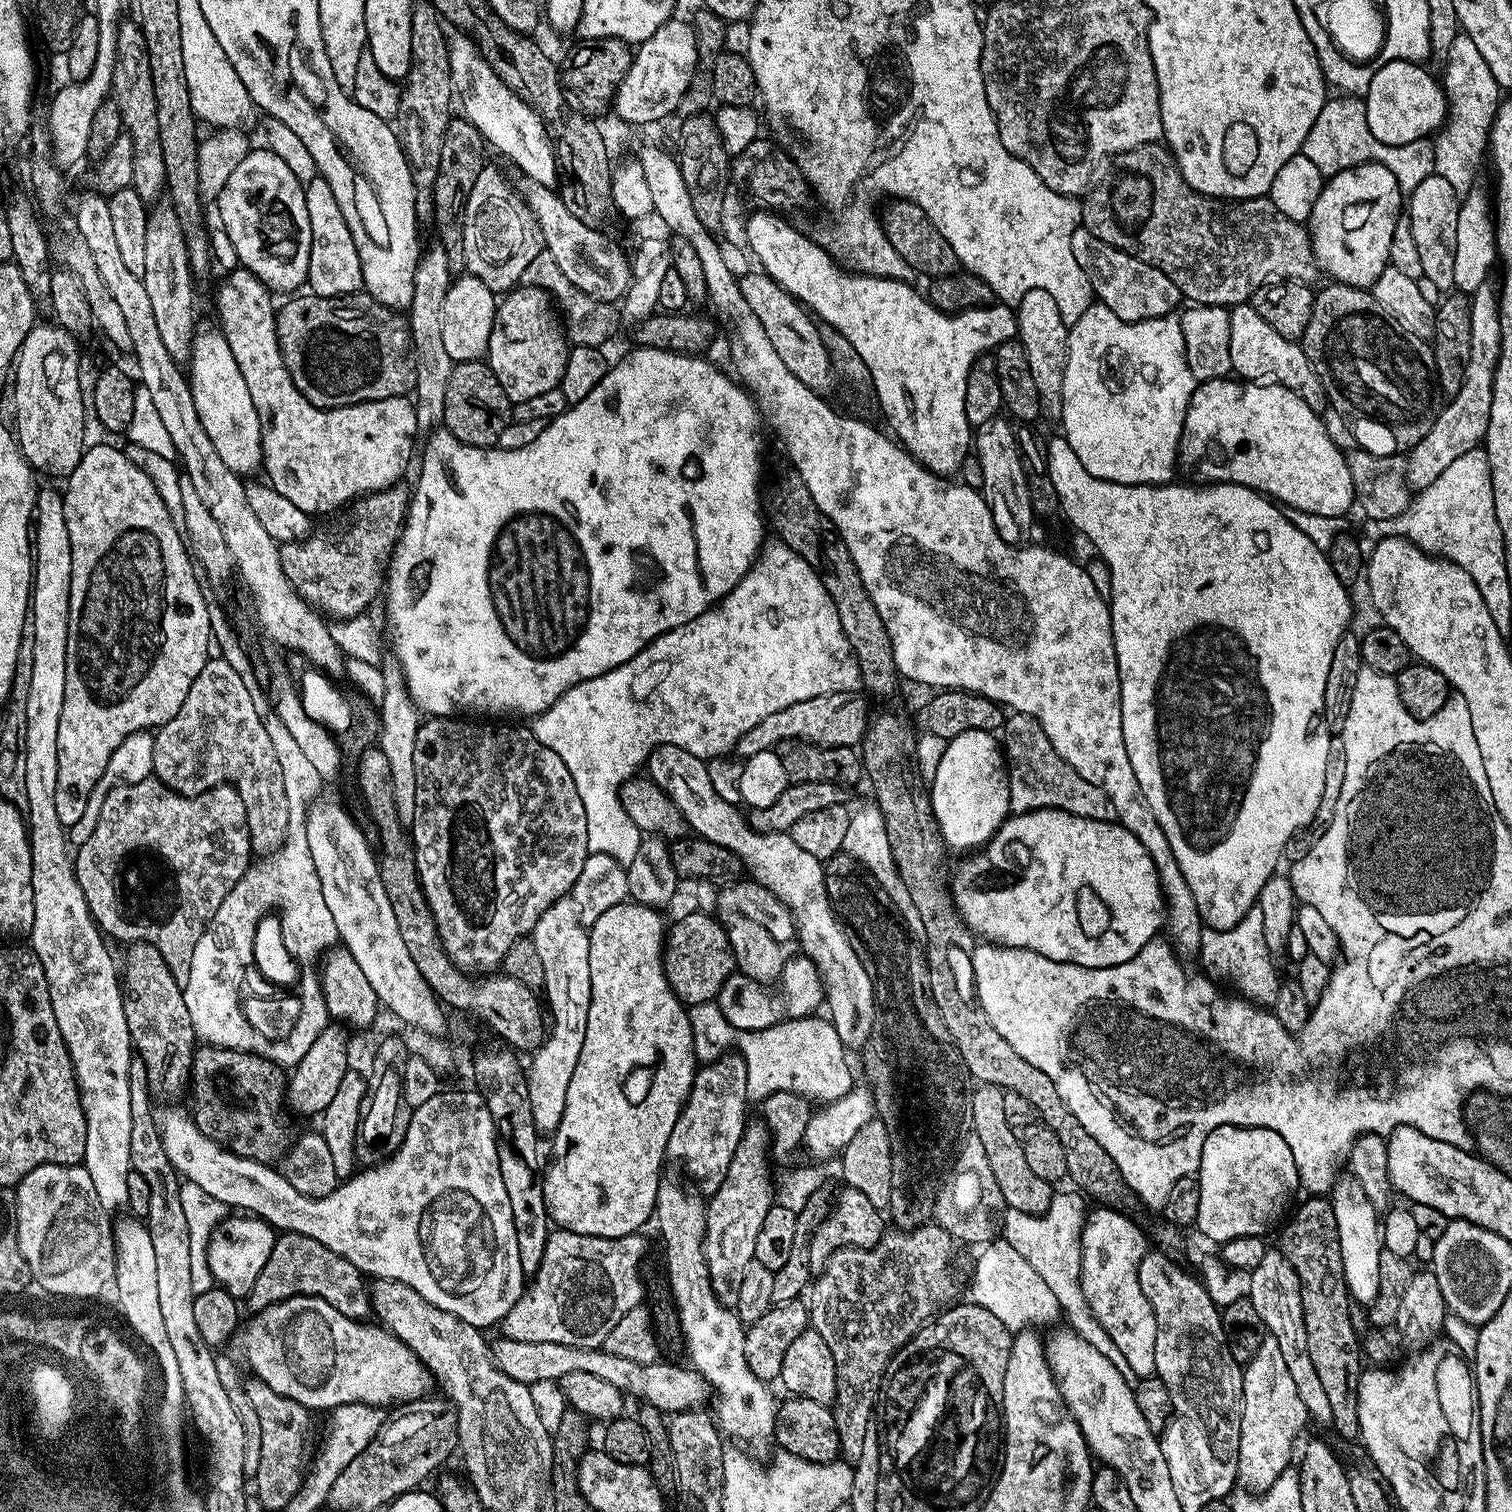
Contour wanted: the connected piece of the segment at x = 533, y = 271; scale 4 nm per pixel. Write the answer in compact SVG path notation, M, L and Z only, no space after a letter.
M543 250L522 273L519 283L530 288L541 288L557 302L559 309L565 316L566 338L572 346L600 348L604 346L612 335L616 332L616 324L618 325L618 308L611 301L592 300L576 286L571 284L566 278L566 274L562 274L562 270L558 270L558 266L554 262L554 254L550 254L547 250Z

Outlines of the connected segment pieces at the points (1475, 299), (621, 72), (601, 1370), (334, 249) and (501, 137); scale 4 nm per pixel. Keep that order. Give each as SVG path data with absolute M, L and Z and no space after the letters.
M1491 283L1481 285L1476 292L1471 293L1470 303L1470 358L1466 362L1466 374L1462 378L1462 386L1458 390L1458 394L1454 394L1447 401L1448 405L1441 407L1436 414L1434 426L1430 426L1430 434L1426 434L1426 438L1422 438L1422 442L1418 442L1410 449L1406 456L1406 475L1408 477L1409 489L1419 490L1430 486L1430 482L1434 482L1434 478L1438 478L1438 474L1442 474L1442 470L1446 470L1446 466L1450 466L1450 462L1454 462L1454 458L1459 458L1462 454L1466 454L1466 450L1474 450L1481 447L1484 435L1488 429L1490 422L1490 402L1492 401L1492 391L1494 390L1494 374L1498 366L1498 358L1500 357L1500 343L1502 342L1502 330L1500 329L1500 297L1497 289L1491 288Z
M602 38L580 42L580 45L559 65L560 84L570 106L574 106L585 116L600 118L604 111L613 107L616 90L631 68L633 49L624 40Z
M507 1338L492 1340L490 1347L492 1349L492 1361L500 1367L502 1374L510 1374L518 1382L529 1386L537 1386L543 1380L552 1380L559 1382L566 1374L578 1374L582 1371L585 1374L594 1374L597 1378L602 1378L610 1385L616 1386L617 1390L622 1392L625 1397L633 1396L636 1402L643 1402L654 1406L658 1411L665 1414L675 1414L685 1410L696 1410L701 1407L700 1404L707 1396L710 1396L710 1389L704 1380L691 1367L683 1366L679 1368L676 1364L664 1364L657 1362L655 1364L643 1364L642 1362L629 1362L627 1358L618 1358L618 1354L605 1352L603 1347L598 1348L579 1348L578 1346L562 1346L558 1342L518 1342Z
M316 175L310 181L307 181L304 189L306 194L306 210L310 210L310 266L308 267L308 278L306 281L307 287L309 288L311 295L314 296L350 296L354 292L359 292L364 287L364 279L362 278L362 262L358 258L358 250L354 246L354 238L350 238L350 226L346 226L346 218L342 218L342 210L338 210L338 201L334 198L334 190L330 190L330 182L326 182L321 175Z
M467 34L453 35L448 42L450 54L450 78L458 104L464 107L463 119L469 120L489 145L492 144L508 160L513 160L523 175L534 178L534 182L542 182L542 186L556 188L558 184L558 165L556 151L552 149L550 138L540 121L540 115L530 107L523 98L514 94L494 74L476 50L476 43Z

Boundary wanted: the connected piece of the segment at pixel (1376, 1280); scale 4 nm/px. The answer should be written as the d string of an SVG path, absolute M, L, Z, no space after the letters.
M1352 1176L1337 1179L1330 1193L1330 1203L1338 1227L1339 1250L1342 1253L1343 1276L1346 1278L1349 1297L1357 1304L1370 1306L1381 1288L1381 1254L1384 1248L1399 1256L1411 1257L1411 1252L1422 1243L1422 1235L1411 1207L1393 1207L1383 1217L1384 1245L1380 1236L1380 1214L1368 1200L1362 1186Z

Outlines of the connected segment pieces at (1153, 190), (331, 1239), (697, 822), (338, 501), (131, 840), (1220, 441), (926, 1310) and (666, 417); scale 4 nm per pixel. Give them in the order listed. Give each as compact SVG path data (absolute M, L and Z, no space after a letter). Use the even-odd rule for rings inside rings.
M1159 143L1144 144L1140 148L1122 152L1107 165L1107 168L1108 173L1105 174L1100 188L1093 187L1087 193L1086 203L1082 208L1083 227L1088 228L1090 234L1094 234L1094 238L1098 238L1115 248L1121 248L1123 252L1128 252L1130 255L1138 257L1142 262L1153 264L1155 268L1162 270L1162 274L1166 274L1166 278L1170 278L1170 282L1174 282L1174 286L1185 301L1188 300L1188 302L1196 306L1201 304L1235 306L1251 301L1253 294L1267 284L1277 284L1283 280L1299 280L1301 284L1307 285L1313 283L1312 279L1315 278L1316 272L1318 273L1318 265L1316 263L1316 255L1312 249L1312 238L1308 234L1307 227L1303 223L1286 218L1286 214L1282 214L1282 210L1278 210L1278 206L1274 206L1274 202L1270 198L1257 198L1255 200L1229 203L1229 201L1215 196L1204 196L1200 192L1195 192L1182 178L1175 159Z
M442 1090L434 1098L422 1102L422 1106L411 1109L409 1129L406 1130L403 1146L383 1164L365 1167L347 1177L343 1182L337 1183L336 1189L325 1196L302 1194L298 1190L294 1190L294 1186L290 1186L290 1182L285 1178L283 1171L277 1170L273 1165L239 1156L230 1151L229 1148L215 1144L209 1136L202 1134L202 1130L198 1130L195 1120L185 1109L183 1112L180 1108L157 1107L155 1117L157 1130L161 1134L162 1144L165 1146L169 1162L185 1181L193 1184L195 1189L205 1191L212 1198L226 1204L229 1209L239 1210L241 1213L251 1214L265 1220L267 1224L271 1224L281 1233L293 1232L294 1234L302 1234L306 1238L314 1238L314 1242L322 1242L322 1246L326 1246L326 1250L348 1259L358 1271L364 1273L365 1277L402 1282L406 1286L410 1286L410 1290L418 1290L418 1294L422 1294L422 1298L426 1298L426 1302L438 1306L438 1310L446 1310L450 1314L462 1318L462 1322L470 1322L470 1326L488 1330L491 1324L499 1325L503 1321L504 1315L516 1305L518 1298L525 1290L526 1277L522 1270L522 1262L518 1258L518 1234L514 1234L514 1214L510 1210L510 1194L506 1194L506 1186L502 1183L502 1170L498 1166L498 1146L496 1145L494 1122L490 1118L490 1110L479 1091L471 1091L448 1092L448 1090Z
M663 744L648 755L646 776L647 779L653 780L663 792L668 793L674 806L678 806L678 810L683 814L689 829L699 839L709 840L718 846L726 846L726 850L730 850L746 865L747 871L748 868L752 871L749 872L751 879L769 888L791 910L792 917L796 920L799 951L812 960L820 972L820 979L825 988L826 1008L828 1004L827 1019L831 1020L834 1030L838 1030L838 1038L844 1044L845 1049L863 1049L876 1025L876 991L872 988L870 974L866 974L866 966L862 966L858 954L854 954L854 946L850 946L850 938L837 920L835 910L832 909L824 881L824 864L818 858L814 858L814 854L802 850L802 846L798 846L798 842L794 842L792 835L787 832L754 831L745 813L743 811L740 813L741 809L737 805L723 801L715 793L707 768L707 763L698 759L690 750L682 750L682 746Z
M243 266L231 269L225 276L228 277L221 282L220 289L216 292L216 312L220 315L218 327L223 332L226 342L230 346L230 351L234 353L234 362L238 362L238 370L242 370L242 378L246 378L246 386L250 389L250 398L254 398L254 410L258 410L258 422L262 430L262 450L264 451L262 468L265 473L268 471L269 477L267 476L267 479L272 487L278 490L278 494L282 494L282 498L290 498L290 502L294 502L294 506L298 506L298 510L309 514L317 514L316 512L332 512L335 508L340 507L343 509L359 497L365 497L368 493L383 492L385 488L390 488L397 483L404 475L407 462L414 455L412 439L417 439L418 436L413 401L403 396L395 396L394 398L382 398L381 400L367 400L361 404L351 404L345 408L319 408L314 406L300 393L298 386L294 386L294 382L290 378L290 370L286 370L286 362L280 353L280 339L276 333L278 308L275 303L272 305L273 293L254 273Z
M149 778L137 784L117 784L116 787L109 790L108 797L104 799L104 805L100 811L98 826L94 826L94 834L90 834L88 841L79 845L74 856L76 877L80 881L86 882L87 891L90 893L92 916L99 924L101 933L107 934L109 937L112 935L114 939L124 940L123 942L139 942L155 946L158 954L162 954L162 958L170 966L170 974L174 975L174 980L183 989L192 979L192 964L195 959L196 948L199 947L199 939L203 937L208 928L208 923L214 918L218 906L222 906L222 898L226 898L226 894L230 894L230 890L234 890L235 883L248 873L253 860L254 853L252 851L248 815L246 814L246 802L242 802L236 788L233 788L229 783L219 784L217 788L203 792L200 796L183 796L155 778ZM148 867L152 867L152 888L148 884L128 884L124 888L124 872L126 875L132 876L136 871L146 871Z
M1236 378L1205 380L1197 383L1194 394L1188 403L1186 418L1182 426L1182 438L1180 439L1180 456L1182 457L1182 461L1184 460L1186 467L1193 468L1204 479L1201 481L1214 484L1246 486L1271 498L1277 505L1283 506L1284 508L1293 508L1294 510L1306 510L1306 514L1344 516L1347 513L1347 508L1350 506L1353 507L1356 499L1356 491L1354 490L1352 475L1350 474L1348 457L1345 449L1340 449L1332 441L1332 436L1328 433L1327 426L1320 419L1322 419L1321 413L1315 412L1310 406L1306 406L1306 402L1302 402L1302 398L1298 398L1298 394L1294 394L1294 390L1286 390L1281 384L1275 382L1241 382Z
M935 1222L921 1224L913 1230L892 1228L885 1231L872 1248L839 1248L832 1252L823 1272L817 1275L809 1289L809 1325L825 1339L834 1360L837 1393L832 1409L841 1457L847 1463L855 1464L862 1456L866 1430L872 1426L870 1414L874 1412L875 1394L895 1352L903 1348L942 1307L956 1298L950 1272L952 1247L952 1235Z
M636 346L636 347L633 347L633 349L634 349L634 350L633 350L633 352L632 352L632 353L630 353L630 354L629 354L629 356L628 356L628 357L626 357L626 358L625 358L625 360L624 360L624 361L622 361L622 362L621 362L621 364L616 364L616 365L615 365L615 363L613 363L613 364L612 364L612 365L611 365L611 367L609 367L609 369L608 369L608 371L607 371L607 372L606 372L606 374L605 374L605 376L604 376L604 377L603 377L603 378L602 378L602 380L601 380L601 381L600 381L600 382L598 382L598 384L597 384L597 385L596 385L596 386L594 386L594 388L593 388L593 390L591 390L591 391L590 391L590 394L588 394L588 395L587 395L587 396L586 396L586 398L583 398L583 400L582 400L582 401L580 401L580 402L578 402L578 403L577 403L577 404L574 404L574 405L571 405L571 406L569 406L569 407L567 407L567 408L565 408L565 410L564 410L564 413L563 413L563 414L562 414L562 415L560 415L560 416L555 416L555 417L554 417L554 419L552 419L552 420L550 420L550 421L547 421L547 424L546 424L546 426L545 426L545 429L544 429L544 430L542 430L542 434L539 434L539 436L538 436L538 438L535 438L535 439L534 439L534 442L531 442L531 444L530 444L530 445L528 445L528 446L523 446L523 447L522 447L522 448L521 448L521 449L502 449L502 448L499 448L499 447L497 447L497 446L493 446L493 447L491 447L491 448L475 448L475 447L474 447L474 446L470 446L470 445L469 445L469 444L463 444L463 443L462 443L462 442L461 442L461 441L460 441L460 440L459 440L459 439L458 439L458 438L454 438L454 434L450 434L450 433L449 433L449 432L448 432L448 431L446 431L446 430L436 430L436 431L433 431L433 432L432 432L432 433L431 433L431 436L430 436L430 439L429 439L429 440L428 440L428 441L430 441L430 440L432 440L432 441L430 441L430 442L429 442L429 444L428 444L428 452L427 452L427 451L426 451L426 455L425 455L425 456L424 456L424 465L423 465L423 466L422 466L422 474L421 474L421 476L420 476L420 480L419 480L419 481L417 481L417 482L416 482L416 483L415 483L415 484L414 484L414 491L413 491L413 492L412 492L412 493L411 493L411 496L410 496L410 501L409 501L409 503L408 503L408 517L407 517L407 518L405 518L405 519L404 519L404 529L403 529L403 530L401 530L401 532L400 532L400 543L399 543L399 544L397 544L397 545L396 545L396 550L395 550L395 552L393 552L393 553L392 553L392 555L391 555L391 557L390 557L390 563L389 563L389 565L388 565L388 567L387 567L387 569L386 569L386 596L387 596L387 592L388 592L388 620L389 620L389 622L390 622L390 623L392 623L392 644L390 644L390 648L391 648L391 651L393 651L393 652L395 652L395 653L396 653L396 656L397 656L397 658L398 658L398 659L400 659L400 662L401 662L401 668L402 668L402 670L403 670L403 671L404 671L404 676L405 676L405 686L407 686L407 687L408 687L408 690L409 690L409 696L410 696L410 698L411 698L411 699L412 699L412 700L413 700L413 702L414 702L414 704L415 704L415 705L416 705L416 707L417 707L417 708L418 708L418 709L419 709L419 711L420 711L420 712L421 712L421 713L424 713L424 714L427 714L427 715L428 715L428 716L429 716L429 717L432 717L432 718L456 718L456 717L459 717L459 716L460 716L460 715L461 715L461 714L472 714L472 713L468 713L468 712L485 712L485 714L486 714L486 715L488 715L488 716L485 716L485 717L488 717L488 718L516 718L516 717L512 717L512 716L516 716L516 715L520 715L520 716L528 716L528 717L527 717L527 718L535 718L535 717L537 717L537 716L539 716L539 715L540 715L540 713L541 713L541 712L545 712L545 710L547 710L547 709L548 709L548 708L549 708L549 707L550 707L550 706L554 706L554 702L555 702L555 701L556 701L556 700L557 700L557 699L558 699L558 698L559 698L559 697L560 697L560 696L561 696L561 695L562 695L562 694L566 694L566 690L570 690L570 689L571 689L571 688L573 688L573 687L574 687L574 686L575 686L575 685L576 685L576 684L581 684L581 683L582 683L582 682L586 682L586 681L587 681L587 680L589 680L589 679L590 679L590 678L598 678L598 677L599 677L599 676L601 676L601 675L602 675L602 674L606 674L606 673L607 673L607 672L609 672L609 671L610 671L610 670L614 670L614 669L615 669L615 668L617 668L617 667L618 667L618 666L622 666L622 665L623 665L623 664L625 664L625 663L626 663L626 662L630 662L630 658L634 658L634 654L638 654L638 653L639 653L639 652L641 652L641 650L643 650L643 649L644 649L644 648L645 648L645 646L647 646L647 644L648 644L648 643L649 643L649 642L650 642L650 641L652 641L652 640L657 640L657 638L658 638L658 637L660 637L660 636L661 636L661 635L662 635L662 634L666 634L666 633L667 633L667 632L669 632L669 631L670 631L670 630L674 630L674 629L675 629L675 628L677 628L677 627L678 627L678 626L682 626L682 625L683 625L683 624L685 624L685 623L686 623L686 622L690 622L690 621L691 621L691 620L693 620L693 619L694 619L694 618L698 618L698 614L702 614L702 613L703 613L703 612L704 612L704 611L706 611L706 609L708 609L708 608L711 608L711 607L713 607L713 606L715 606L715 605L717 605L717 604L719 604L719 602L720 602L720 600L721 600L721 599L722 599L722 597L724 597L724 596L725 596L725 594L727 594L727 593L728 593L728 592L729 592L729 591L730 591L730 590L734 590L734 586L738 586L738 582L739 582L739 581L740 581L740 579L742 579L742 577L744 577L744 576L745 576L745 574L747 574L747 573L748 573L748 572L749 572L749 571L750 571L750 570L751 570L751 568L752 568L752 563L754 563L754 562L755 562L755 560L756 560L756 558L757 558L757 556L759 556L759 554L760 554L760 549L761 549L761 547L762 547L762 545L763 545L763 544L764 544L764 543L765 543L765 540L766 540L766 537L764 537L764 528L765 528L765 532L766 532L766 520L765 520L765 517L764 517L764 516L763 516L763 515L762 515L762 488L761 488L761 492L760 492L760 451L762 451L762 450L763 450L763 448L764 448L764 436L763 436L763 434L762 434L762 433L760 433L760 420L761 420L761 424L762 424L762 413L761 413L761 411L760 411L760 409L759 409L759 407L758 407L758 405L757 405L757 403L756 403L756 401L755 401L755 400L753 400L753 399L752 399L752 393L751 393L751 392L749 392L749 391L748 391L748 389L747 389L747 388L745 388L745 387L743 387L743 386L741 386L741 385L740 385L740 384L739 384L739 383L737 383L737 381L736 381L736 380L735 380L735 379L733 379L733 377L732 377L732 376L731 376L731 375L729 375L729 376L730 376L730 377L728 377L728 376L727 376L727 374L726 374L726 373L724 373L724 372L719 372L719 370L718 370L718 369L716 369L716 368L715 368L715 366L714 366L714 365L712 365L712 364L707 364L707 362L706 362L706 361L704 361L704 360L700 360L700 359L704 359L704 358L701 358L701 357L700 357L700 356L699 356L699 355L695 355L695 356L683 356L683 355L682 355L682 354L678 354L678 353L677 353L677 352L663 352L663 351L662 351L662 350L650 350L650 349L649 349L649 348L642 348L642 347L639 347L639 346Z

